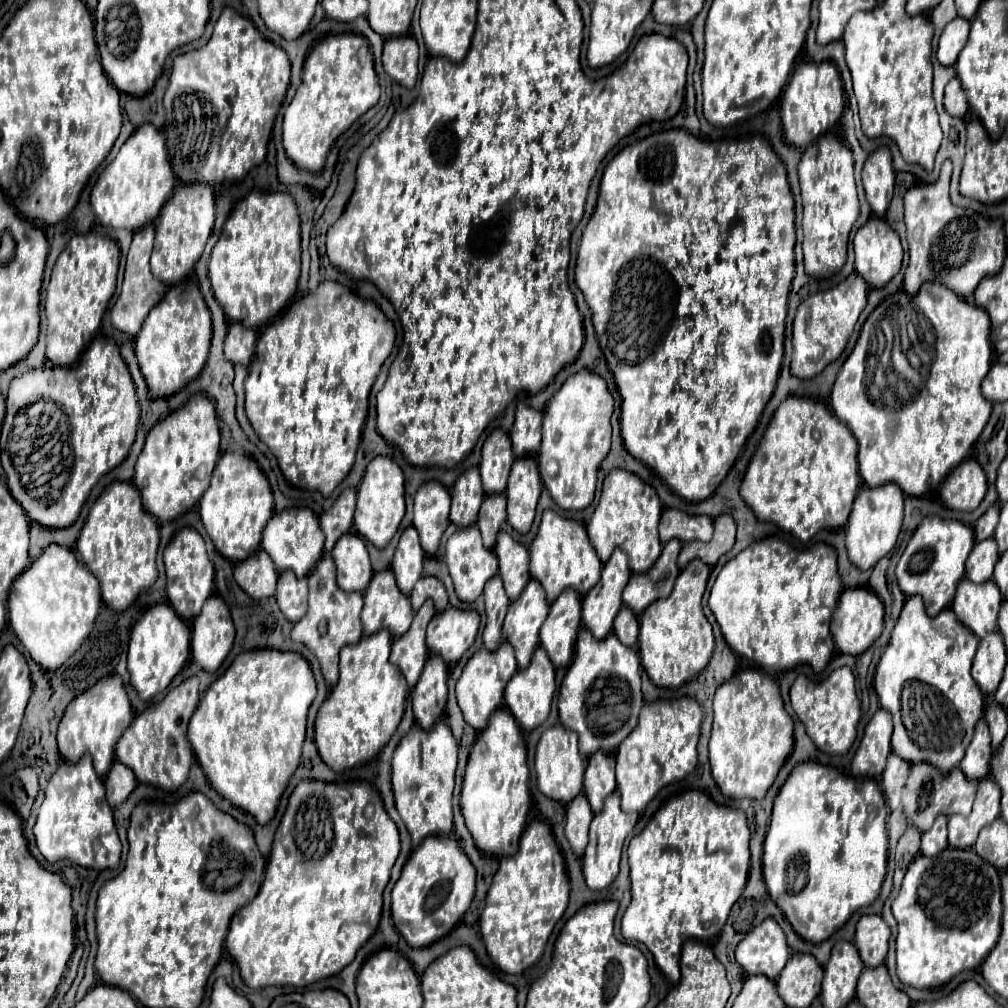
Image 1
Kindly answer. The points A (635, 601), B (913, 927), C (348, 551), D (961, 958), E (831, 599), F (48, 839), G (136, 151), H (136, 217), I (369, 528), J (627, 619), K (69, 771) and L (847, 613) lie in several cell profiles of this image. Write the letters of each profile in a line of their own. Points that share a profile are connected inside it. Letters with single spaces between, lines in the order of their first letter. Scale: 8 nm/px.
A
B D
C
E
F K
G H
I
J
L

